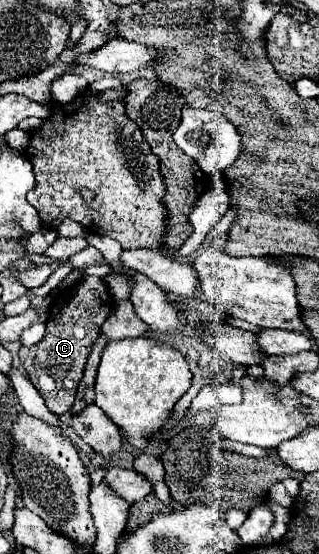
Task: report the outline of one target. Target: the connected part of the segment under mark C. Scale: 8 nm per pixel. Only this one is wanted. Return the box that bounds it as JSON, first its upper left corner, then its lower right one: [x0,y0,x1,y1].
[19,277,115,415]

